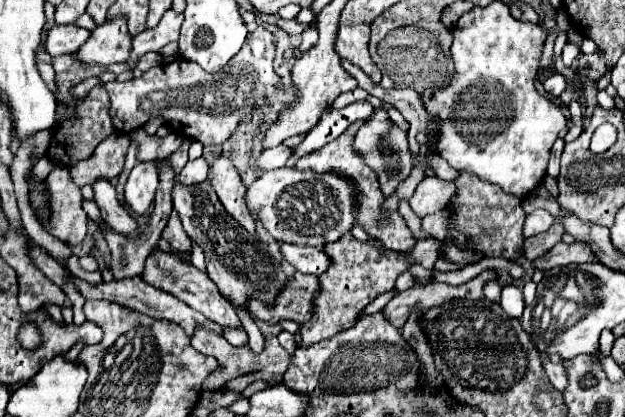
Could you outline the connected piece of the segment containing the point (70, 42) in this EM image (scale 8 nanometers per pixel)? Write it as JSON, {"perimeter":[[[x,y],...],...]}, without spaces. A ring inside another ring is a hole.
{"perimeter":[[[75,24],[69,26],[53,26],[47,34],[45,40],[45,50],[51,56],[61,56],[61,54],[69,54],[69,52],[77,52],[87,40],[89,40],[91,32],[85,28],[79,28]]]}

